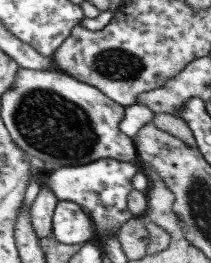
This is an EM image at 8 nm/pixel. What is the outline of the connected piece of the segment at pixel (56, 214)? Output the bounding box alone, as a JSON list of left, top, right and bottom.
[51,201,92,245]

